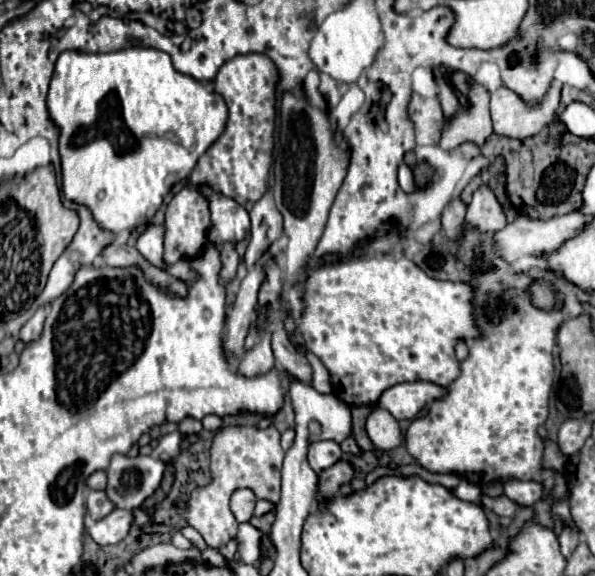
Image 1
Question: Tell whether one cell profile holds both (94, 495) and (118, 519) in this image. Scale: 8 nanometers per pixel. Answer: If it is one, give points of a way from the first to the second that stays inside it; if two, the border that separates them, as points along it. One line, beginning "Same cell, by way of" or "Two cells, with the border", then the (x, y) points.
Two cells, with the border (91, 521), (102, 520), (103, 518), (105, 518), (105, 516), (108, 516), (115, 509)

